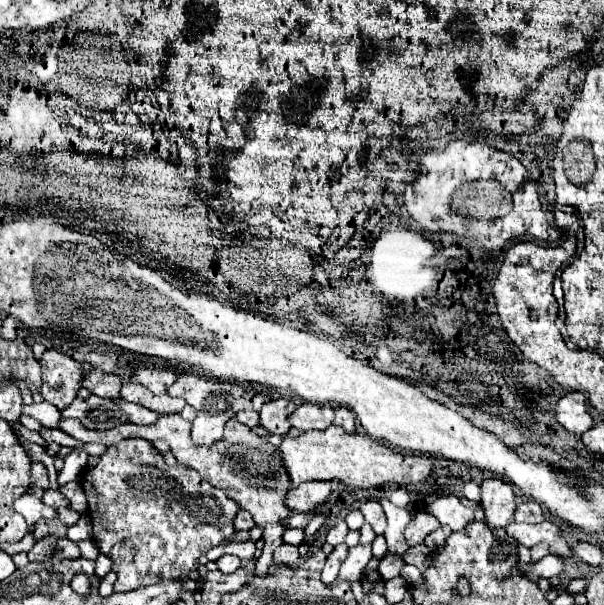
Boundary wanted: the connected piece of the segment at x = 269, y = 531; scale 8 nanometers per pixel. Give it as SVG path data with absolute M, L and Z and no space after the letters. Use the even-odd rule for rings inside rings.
M163 415L157 423L153 425L133 425L133 423L123 423L117 425L109 431L91 431L87 427L83 427L81 423L77 423L75 419L59 419L59 429L83 443L105 443L105 445L113 445L119 443L121 439L131 439L131 437L139 437L145 441L155 441L155 439L163 439L169 443L173 455L187 467L195 469L201 477L205 477L209 483L213 483L215 487L223 487L227 491L227 495L237 501L241 505L241 509L251 511L253 519L257 525L261 525L263 531L263 553L257 559L255 565L255 575L263 577L267 575L269 567L271 567L271 557L273 551L283 543L283 533L285 533L285 523L287 519L293 515L291 509L285 505L285 497L289 493L291 479L289 479L289 471L283 465L283 459L277 455L277 447L271 445L265 437L259 437L257 433L253 433L253 429L241 425L239 421L231 419L226 423L223 439L217 443L213 443L211 447L201 447L195 445L191 441L191 423L185 421L181 415ZM231 449L241 449L241 453L231 453ZM231 461L235 463L249 463L253 461L253 469L231 469Z

